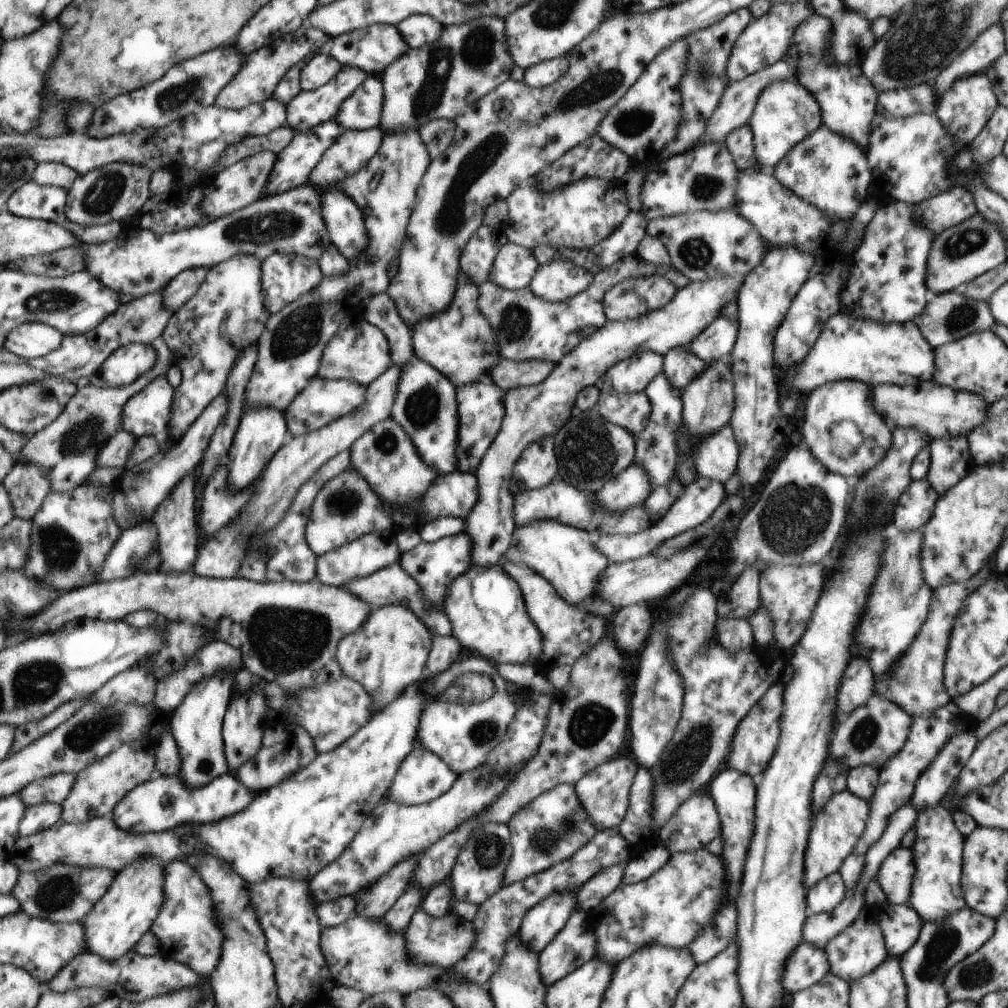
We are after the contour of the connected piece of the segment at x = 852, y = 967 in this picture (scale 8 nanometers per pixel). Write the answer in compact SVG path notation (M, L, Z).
M864 902L861 913L856 917L856 920L847 929L844 929L844 932L831 939L824 948L829 958L831 971L840 978L847 980L850 984L862 978L865 974L872 972L889 955L883 930L878 922L879 914L873 907L875 906Z

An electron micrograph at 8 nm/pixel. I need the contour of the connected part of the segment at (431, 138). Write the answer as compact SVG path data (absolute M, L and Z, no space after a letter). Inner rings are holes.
M432 119L418 128L417 131L431 159L438 158L446 152L452 144L455 128L453 119Z

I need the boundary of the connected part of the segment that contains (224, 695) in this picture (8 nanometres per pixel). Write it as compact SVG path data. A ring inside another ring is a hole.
M224 672L219 673L222 676L215 675L206 679L206 682L200 682L182 702L182 706L179 706L172 714L169 715L170 726L173 733L173 737L178 744L178 750L180 750L180 756L182 756L182 770L180 770L180 778L186 782L188 788L200 788L200 786L206 786L210 784L212 780L216 780L218 776L225 776L228 772L226 768L226 760L224 758L224 744L222 744L222 718L228 710L228 702L230 702L230 684L233 688L233 678L235 674L226 675Z

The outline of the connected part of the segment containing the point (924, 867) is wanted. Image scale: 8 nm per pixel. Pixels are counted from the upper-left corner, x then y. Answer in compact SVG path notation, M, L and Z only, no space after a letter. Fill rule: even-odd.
M941 806L925 808L915 822L916 840L912 846L915 862L915 875L912 881L908 904L916 910L924 922L941 921L967 906L961 885L964 837L958 832L952 818Z

